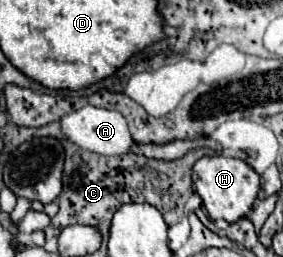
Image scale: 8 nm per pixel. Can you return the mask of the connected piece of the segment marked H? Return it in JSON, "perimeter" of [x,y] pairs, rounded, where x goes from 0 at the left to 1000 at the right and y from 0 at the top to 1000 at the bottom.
{"perimeter":[[[774,599],[717,607],[710,623],[696,623],[696,638],[682,646],[682,716],[746,856],[788,848],[802,864],[837,864],[845,848],[873,840],[915,755],[915,677],[880,638],[866,638],[866,623]]]}

